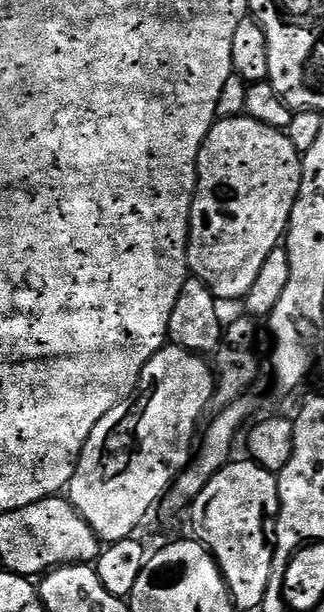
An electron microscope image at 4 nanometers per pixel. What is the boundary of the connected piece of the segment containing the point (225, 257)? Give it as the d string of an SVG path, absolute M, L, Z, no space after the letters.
M244 115L214 121L197 156L197 190L189 216L187 259L190 274L222 302L245 298L267 255L282 244L299 195L301 159L302 154L291 143L288 132L267 127L267 123L259 123Z

